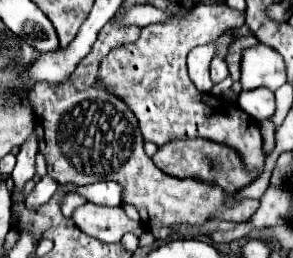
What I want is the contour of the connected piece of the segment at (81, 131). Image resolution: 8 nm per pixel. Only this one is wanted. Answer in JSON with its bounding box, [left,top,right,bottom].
[32,18,260,240]

